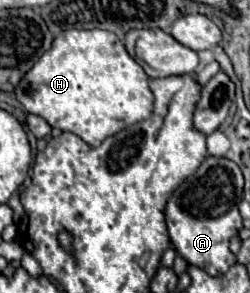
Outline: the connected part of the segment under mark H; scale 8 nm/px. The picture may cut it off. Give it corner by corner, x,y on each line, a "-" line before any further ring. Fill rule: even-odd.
66,30
54,38
54,46
34,64
26,78
18,84
16,100
36,116
42,116
52,128
74,132
90,146
100,146
108,136
146,120
152,114
154,94
142,66
130,58
122,40
108,30

